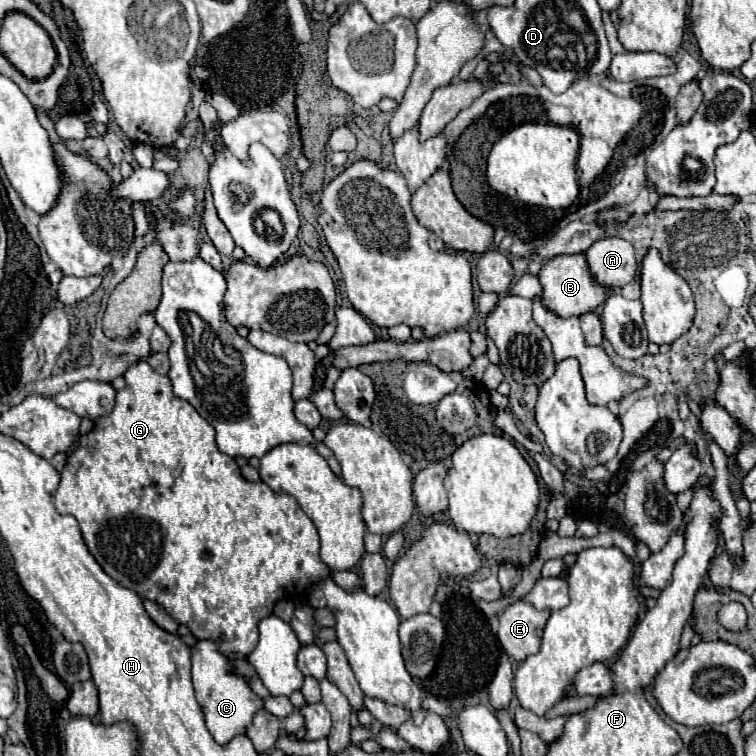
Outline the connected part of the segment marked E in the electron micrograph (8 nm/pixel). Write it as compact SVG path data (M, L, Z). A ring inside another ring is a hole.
M516 600L499 617L496 633L502 650L522 662L530 654L540 650L542 628L550 616L550 610L536 610L526 600Z

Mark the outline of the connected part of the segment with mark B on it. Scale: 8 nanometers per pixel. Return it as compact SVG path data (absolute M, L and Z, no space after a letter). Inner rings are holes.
M584 254L550 258L546 264L542 264L542 270L538 272L538 280L542 284L540 300L542 300L544 308L548 308L550 312L554 312L560 318L582 316L586 312L592 312L600 302L604 302L610 296L610 292L606 292L606 288L602 288L600 284L594 284L590 270L586 268Z

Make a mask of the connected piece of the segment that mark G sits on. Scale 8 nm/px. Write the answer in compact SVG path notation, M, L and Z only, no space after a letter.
M140 360L126 370L124 380L126 380L126 388L116 392L116 404L112 408L112 412L108 412L106 416L100 416L94 422L94 428L90 432L80 434L76 448L68 454L68 462L60 474L60 484L54 492L56 510L60 514L70 514L78 520L82 538L84 538L90 554L102 566L102 570L110 578L114 578L118 584L134 590L142 600L146 598L146 600L152 600L152 602L160 604L162 608L166 608L166 612L172 616L172 620L178 624L184 624L192 632L194 638L218 640L220 652L250 654L254 650L254 644L258 638L258 620L272 614L276 600L284 598L286 595L302 595L316 580L322 580L324 576L330 574L328 566L318 556L318 548L320 548L318 532L316 532L312 520L298 508L298 502L292 496L274 494L270 490L270 486L266 486L264 482L244 480L234 458L226 456L224 452L218 450L216 438L214 438L214 428L206 420L202 420L202 416L198 416L198 412L194 412L192 404L186 404L184 400L178 400L172 394L168 376L158 374L150 364Z

